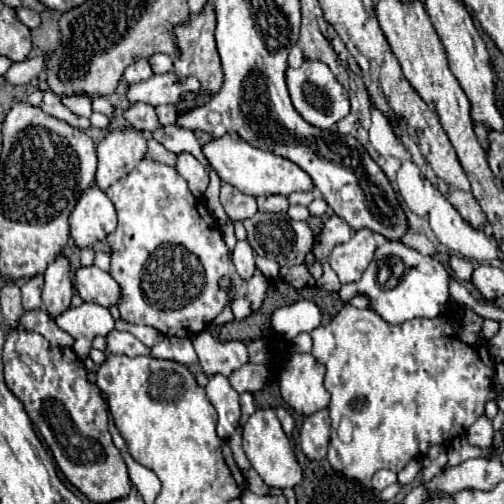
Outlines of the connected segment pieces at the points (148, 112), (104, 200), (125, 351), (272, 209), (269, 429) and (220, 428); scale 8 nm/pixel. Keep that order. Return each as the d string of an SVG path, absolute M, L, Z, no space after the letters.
M135 103L135 105L131 105L129 109L123 111L123 117L125 117L127 123L129 123L131 127L135 127L135 129L153 131L153 129L161 127L159 121L157 121L155 109L153 109L151 105L147 105L147 103Z
M97 187L87 189L69 217L69 227L71 239L79 249L93 249L97 241L113 233L117 229L117 215L105 191Z
M113 329L111 333L107 333L107 353L109 355L129 355L129 357L137 357L137 355L149 355L149 347L145 347L135 335L127 333L127 331L117 331Z
M263 195L257 197L257 203L259 203L259 211L267 211L267 213L283 213L289 207L287 197L283 195Z
M257 409L249 417L249 421L243 425L243 451L245 451L247 459L251 461L251 467L271 487L279 487L279 489L295 487L303 477L301 465L295 459L291 441L285 435L285 431L283 431L283 427L281 427L273 409Z
M213 375L205 387L207 399L215 407L219 415L217 423L217 433L219 437L227 439L231 437L237 427L239 427L239 417L241 417L241 407L239 407L239 393L229 385L227 377Z

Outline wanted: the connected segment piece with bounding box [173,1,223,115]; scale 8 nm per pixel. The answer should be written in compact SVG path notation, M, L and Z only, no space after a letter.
M209 1L199 13L189 13L187 23L175 25L175 43L177 43L177 49L179 49L179 57L173 61L173 73L179 79L185 79L185 77L193 75L201 83L199 93L183 93L179 103L175 103L175 111L179 115L195 109L197 99L201 99L203 95L215 95L221 89L223 71L221 71L221 61L219 61L219 53L217 53L217 47L215 47L213 31L215 31L215 11L213 11L213 5Z

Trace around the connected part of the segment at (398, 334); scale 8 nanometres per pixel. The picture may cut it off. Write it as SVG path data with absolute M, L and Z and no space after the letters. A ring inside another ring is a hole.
M347 303L325 327L321 325L313 329L313 357L325 367L325 389L331 393L331 443L327 459L333 469L351 479L367 483L379 469L401 471L411 459L421 457L423 441L427 453L431 445L447 447L453 441L453 435L465 435L467 429L483 415L485 401L497 399L493 387L495 363L487 353L487 341L479 337L481 325L483 317L473 313L467 305L453 305L453 309L449 309L449 313L445 313L443 317L413 319L403 325L389 325L375 311L357 309ZM459 327L469 327L471 343L467 343L463 335L459 335ZM341 417L349 417L353 423L351 443L343 443L337 437L337 425Z

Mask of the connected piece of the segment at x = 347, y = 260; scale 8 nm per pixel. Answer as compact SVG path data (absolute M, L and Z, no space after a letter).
M359 229L353 231L347 243L341 243L331 251L329 263L331 269L339 275L341 283L353 283L359 281L359 277L367 269L367 265L373 259L373 253L375 253L373 231Z

